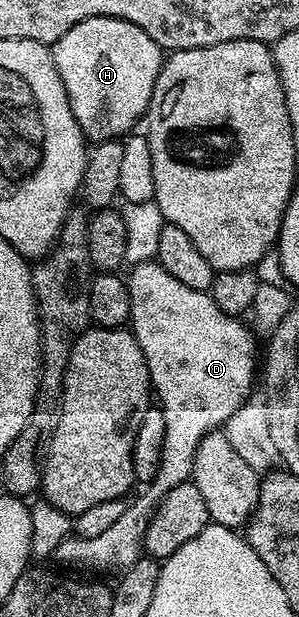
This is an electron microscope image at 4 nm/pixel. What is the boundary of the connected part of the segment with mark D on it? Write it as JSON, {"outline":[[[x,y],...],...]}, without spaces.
{"outline":[[[137,262],[131,267],[132,275],[127,275],[128,291],[130,292],[130,329],[138,340],[142,352],[146,356],[146,364],[150,372],[152,390],[160,397],[158,409],[166,416],[166,436],[162,448],[162,460],[158,464],[158,472],[153,484],[158,488],[169,486],[171,490],[178,484],[189,481],[194,468],[194,456],[198,452],[198,444],[211,430],[219,430],[236,418],[236,409],[253,393],[252,381],[257,381],[258,358],[252,355],[249,345],[253,333],[249,327],[240,323],[239,317],[224,314],[214,304],[211,293],[186,288],[166,268],[152,262]]]}

